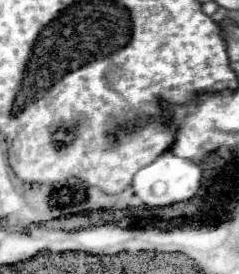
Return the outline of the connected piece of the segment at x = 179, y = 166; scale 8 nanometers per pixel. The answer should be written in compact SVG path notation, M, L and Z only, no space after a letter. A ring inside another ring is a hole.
M163 152L155 162L141 168L133 178L135 194L149 208L159 208L159 206L169 206L169 204L175 204L175 202L189 200L199 190L199 184L201 184L199 164L195 164L193 160L187 160L187 158L173 156L171 152Z

